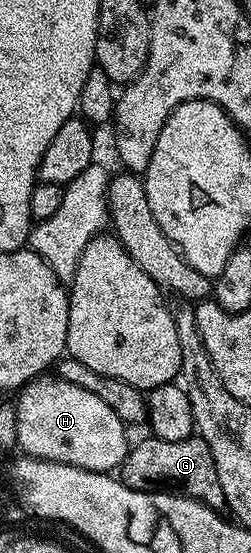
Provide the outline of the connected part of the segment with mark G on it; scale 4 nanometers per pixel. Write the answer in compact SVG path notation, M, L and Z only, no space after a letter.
M197 434L180 442L149 439L135 443L122 459L120 479L124 486L141 492L177 492L200 501L213 512L222 512L226 508L224 490L220 487L220 474L216 474L216 462L212 462L212 450L208 450L208 442L204 442Z

